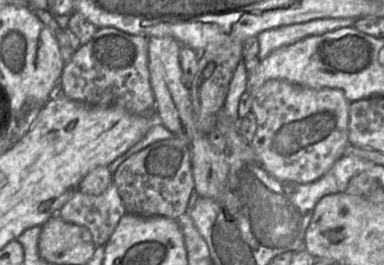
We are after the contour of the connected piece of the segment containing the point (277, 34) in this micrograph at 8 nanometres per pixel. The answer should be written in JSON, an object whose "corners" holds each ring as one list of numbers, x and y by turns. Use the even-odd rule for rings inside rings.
{"corners":[[318,18,264,30,257,35,259,41,258,58,261,61,274,50,296,43,306,37,353,26,356,20,353,18]]}

